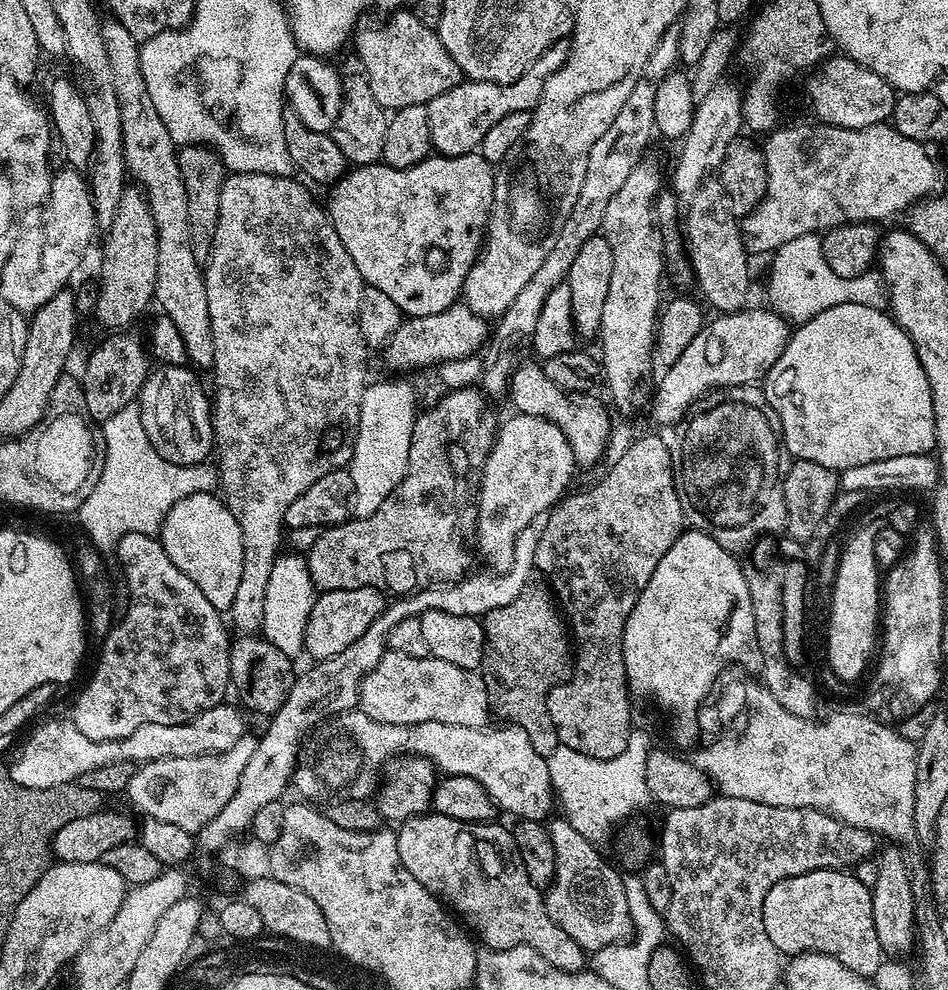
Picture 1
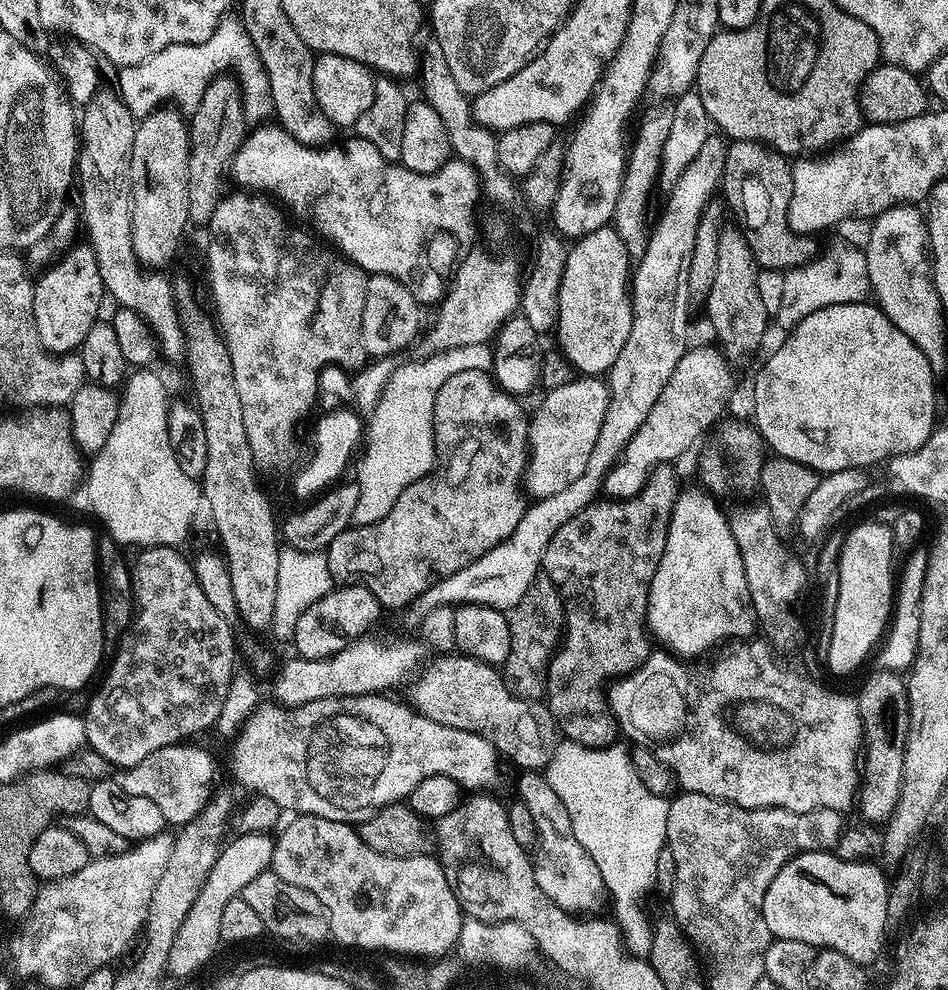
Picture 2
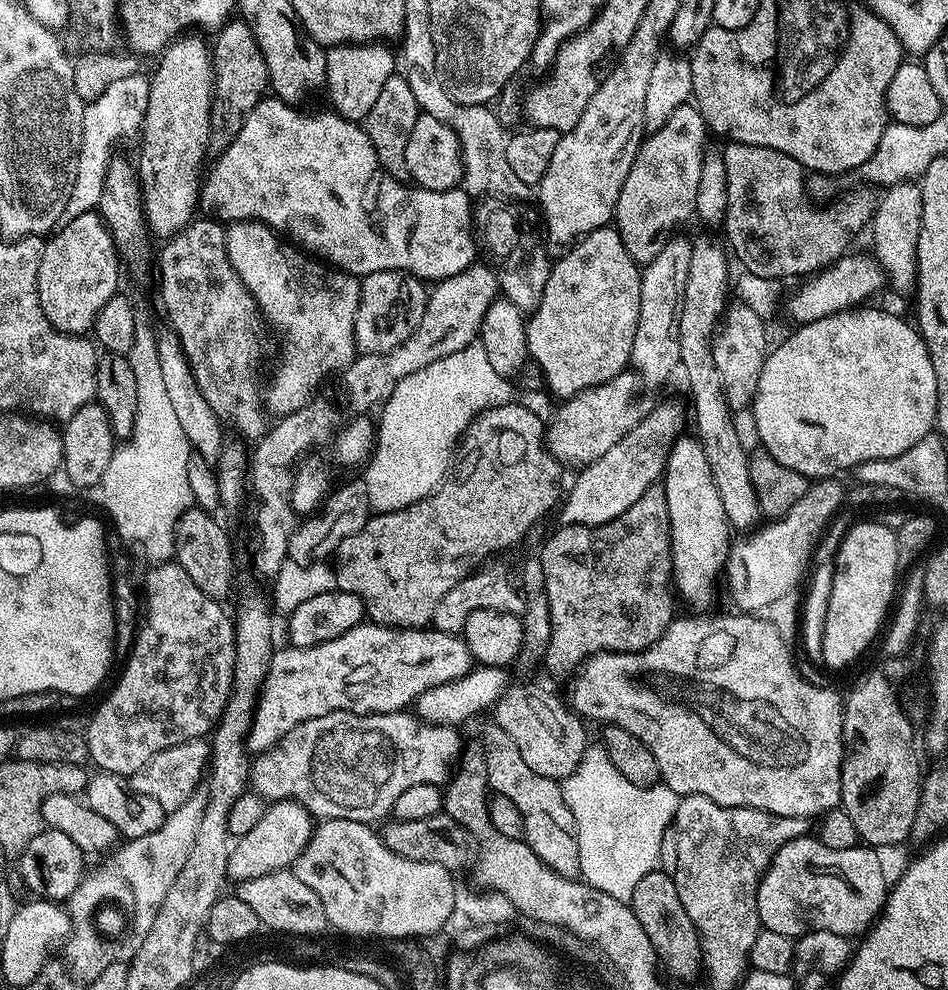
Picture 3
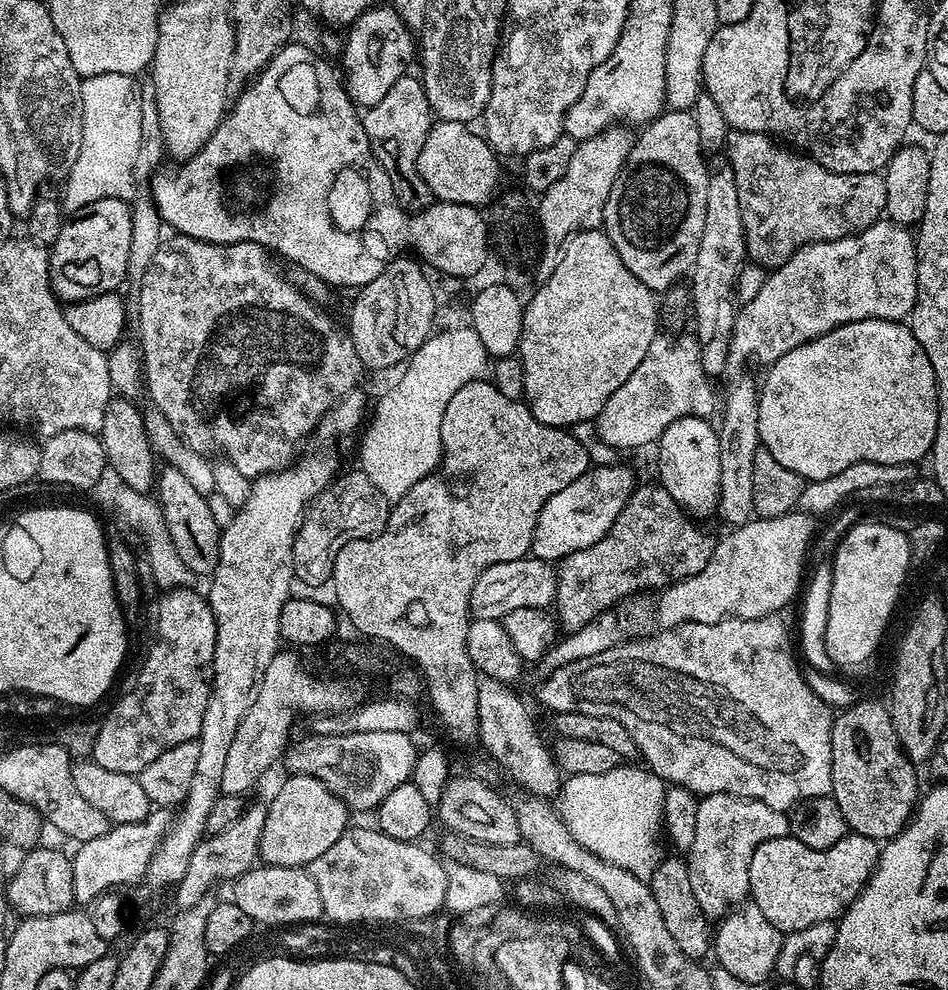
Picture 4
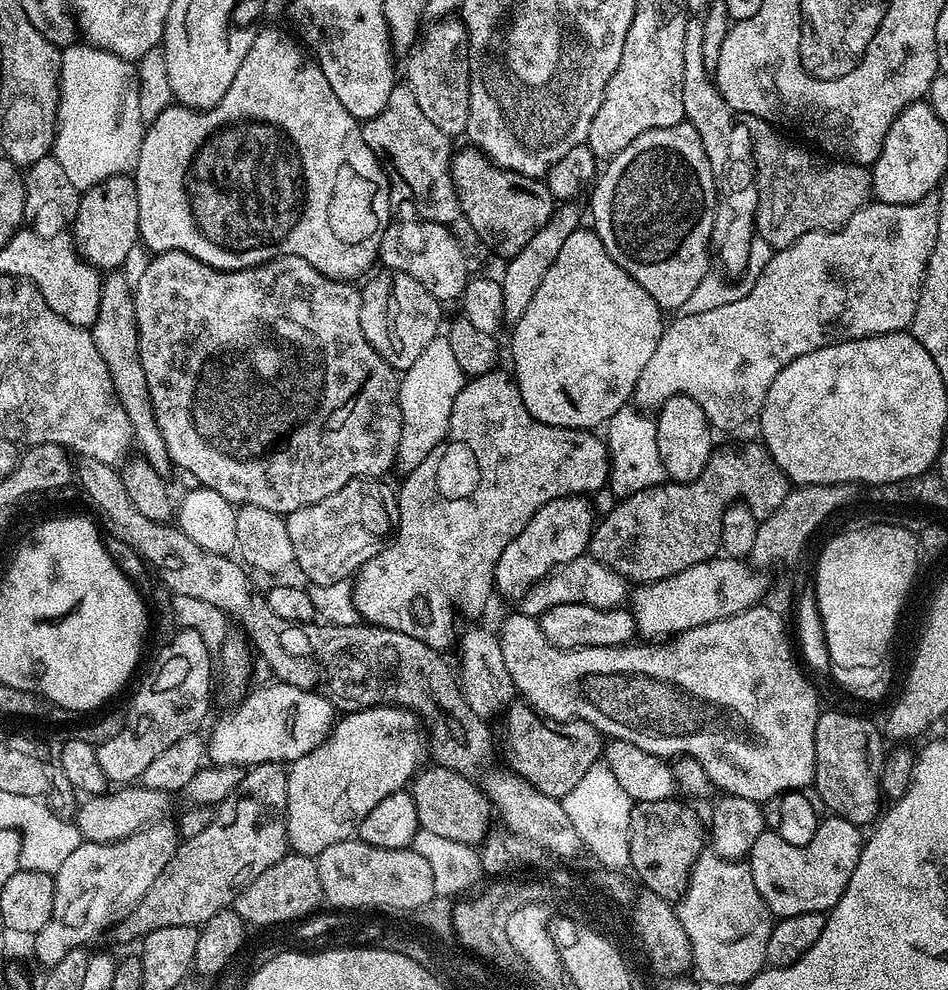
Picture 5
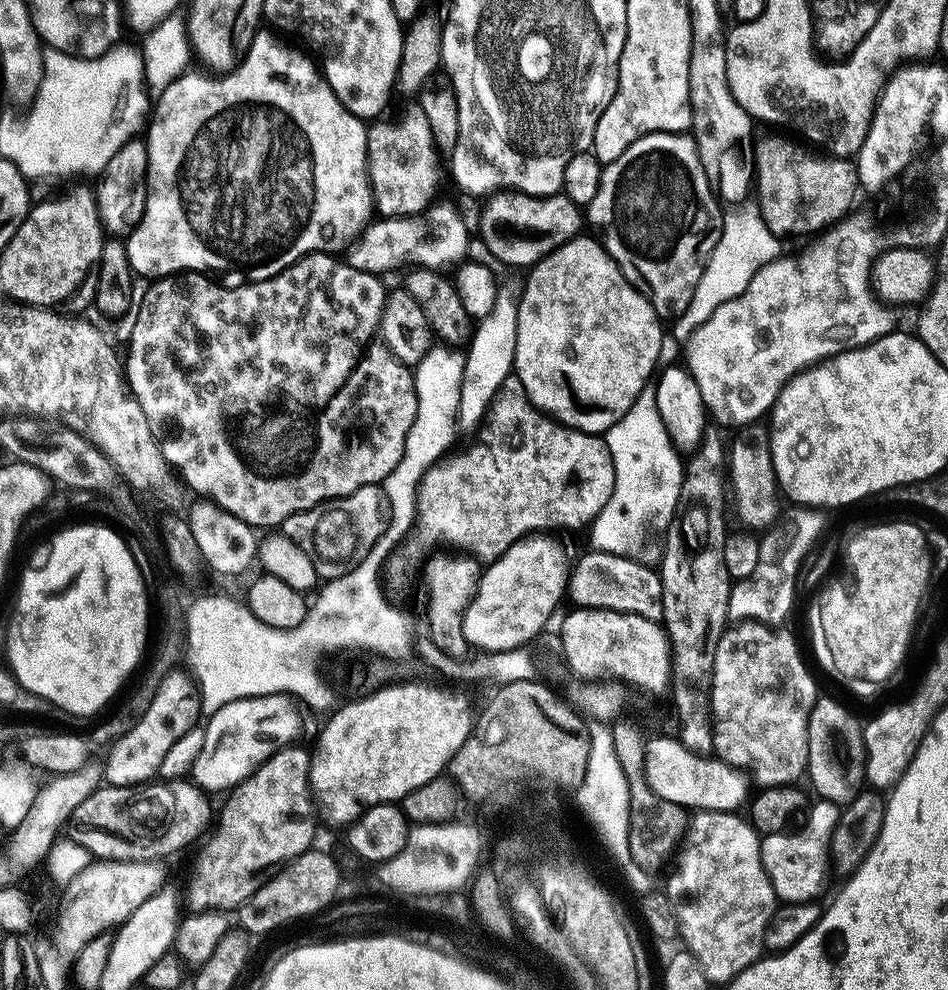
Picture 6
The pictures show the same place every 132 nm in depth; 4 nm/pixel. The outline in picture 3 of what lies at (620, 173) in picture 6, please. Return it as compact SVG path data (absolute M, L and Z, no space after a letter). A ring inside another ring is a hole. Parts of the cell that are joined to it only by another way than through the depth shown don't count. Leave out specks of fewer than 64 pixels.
M689 102L674 110L660 129L645 135L636 160L630 166L630 174L626 174L626 182L622 182L614 217L614 226L637 265L648 264L673 239L675 232L672 231L693 219L706 151L704 135L709 132L700 109Z

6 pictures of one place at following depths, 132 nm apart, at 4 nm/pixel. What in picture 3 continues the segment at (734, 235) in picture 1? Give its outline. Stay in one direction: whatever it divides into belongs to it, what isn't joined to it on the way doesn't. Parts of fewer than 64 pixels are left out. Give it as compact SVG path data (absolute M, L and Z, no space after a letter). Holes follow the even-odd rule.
M732 302L725 307L722 331L713 339L714 366L718 366L718 378L722 378L722 390L733 413L747 409L756 396L758 378L762 374L764 358L770 351L768 332L764 329L765 317L754 314L750 306Z

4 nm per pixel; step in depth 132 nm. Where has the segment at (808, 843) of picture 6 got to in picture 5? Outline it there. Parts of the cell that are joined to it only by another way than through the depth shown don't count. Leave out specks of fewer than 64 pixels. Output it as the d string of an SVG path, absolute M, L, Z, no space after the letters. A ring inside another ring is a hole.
M831 814L825 815L819 821L816 833L810 839L809 844L804 846L792 846L784 841L776 830L765 830L748 852L746 863L752 872L754 886L758 886L758 894L762 894L762 902L766 902L773 917L783 918L811 912L825 914L831 912L842 898L850 882L850 874L854 874L854 866L858 866L860 861L862 847L860 832L861 829L846 818Z

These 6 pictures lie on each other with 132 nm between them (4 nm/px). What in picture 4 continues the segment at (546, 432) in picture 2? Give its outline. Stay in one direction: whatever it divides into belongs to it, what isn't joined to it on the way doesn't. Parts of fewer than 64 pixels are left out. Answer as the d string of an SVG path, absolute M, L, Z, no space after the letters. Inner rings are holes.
M658 334L646 350L646 358L638 362L638 370L610 394L594 421L596 432L612 448L640 448L643 444L655 445L660 435L683 416L717 415L718 400L712 389L713 381L704 375L700 361L700 345L695 335L680 336L676 341Z

